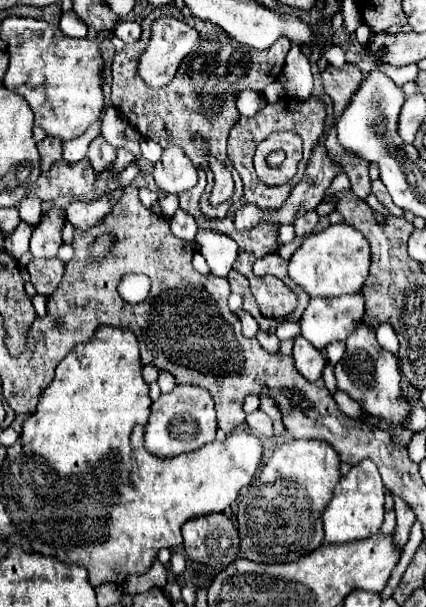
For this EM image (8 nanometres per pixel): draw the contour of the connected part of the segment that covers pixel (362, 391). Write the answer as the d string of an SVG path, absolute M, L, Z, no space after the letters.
M364 320L354 328L354 332L346 340L346 352L342 360L334 366L338 388L344 390L352 400L356 400L362 410L370 416L400 422L408 416L410 404L406 398L398 400L400 394L400 370L398 370L398 356L384 350L376 340L376 328L366 324Z

